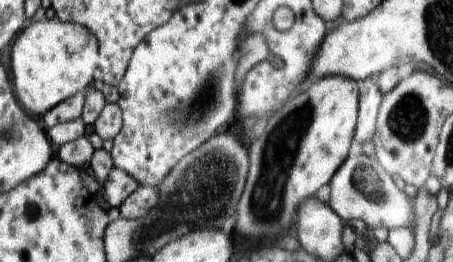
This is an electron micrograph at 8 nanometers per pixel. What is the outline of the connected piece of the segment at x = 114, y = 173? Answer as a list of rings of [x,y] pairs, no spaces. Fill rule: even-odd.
[[[113,167],[109,176],[103,181],[102,195],[104,204],[108,207],[119,208],[125,199],[140,187],[139,182],[129,173],[120,168]]]

